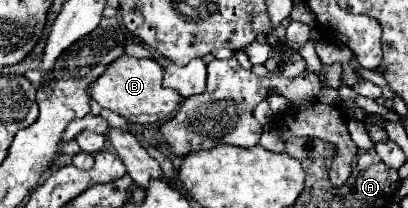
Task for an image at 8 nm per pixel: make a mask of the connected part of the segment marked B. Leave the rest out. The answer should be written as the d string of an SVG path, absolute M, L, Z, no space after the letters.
M120 56L114 60L106 72L88 88L88 94L102 106L120 116L124 116L132 124L154 124L168 118L180 104L182 96L174 90L162 88L162 66L150 58L132 58Z

